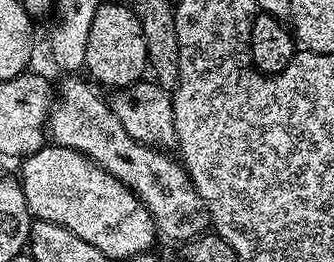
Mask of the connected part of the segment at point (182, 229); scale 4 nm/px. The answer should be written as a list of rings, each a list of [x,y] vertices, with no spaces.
[[[66,76],[62,83],[57,83],[56,101],[48,119],[49,141],[56,146],[78,150],[116,176],[116,180],[127,186],[142,201],[144,208],[148,208],[155,231],[161,237],[163,234],[175,244],[181,244],[203,233],[210,214],[206,211],[204,200],[200,200],[186,167],[167,151],[132,140],[132,136],[124,132],[124,124],[120,124],[110,111],[109,101],[101,98],[97,94],[99,91],[85,77],[78,77],[82,76]]]

